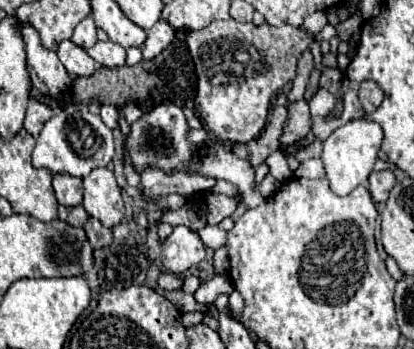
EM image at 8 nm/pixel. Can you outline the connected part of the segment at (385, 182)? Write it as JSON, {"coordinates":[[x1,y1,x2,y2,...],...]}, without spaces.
{"coordinates":[[380,170,370,174,370,194,374,202,386,202,392,186,396,184,394,172,392,170]]}

